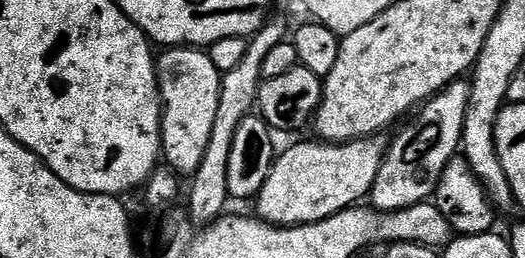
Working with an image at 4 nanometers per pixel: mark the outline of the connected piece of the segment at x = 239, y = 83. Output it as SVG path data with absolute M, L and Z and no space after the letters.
M268 17L267 21L256 34L251 35L245 57L237 63L237 68L229 68L227 74L222 75L221 100L217 100L217 117L213 123L213 133L209 136L209 149L201 159L201 168L190 175L191 195L187 198L187 206L191 209L190 221L196 227L204 228L218 221L225 214L229 205L229 151L233 149L233 136L237 134L237 124L241 120L252 117L259 100L259 87L263 82L261 68L265 60L277 44L281 44L288 37L289 26L283 18Z

